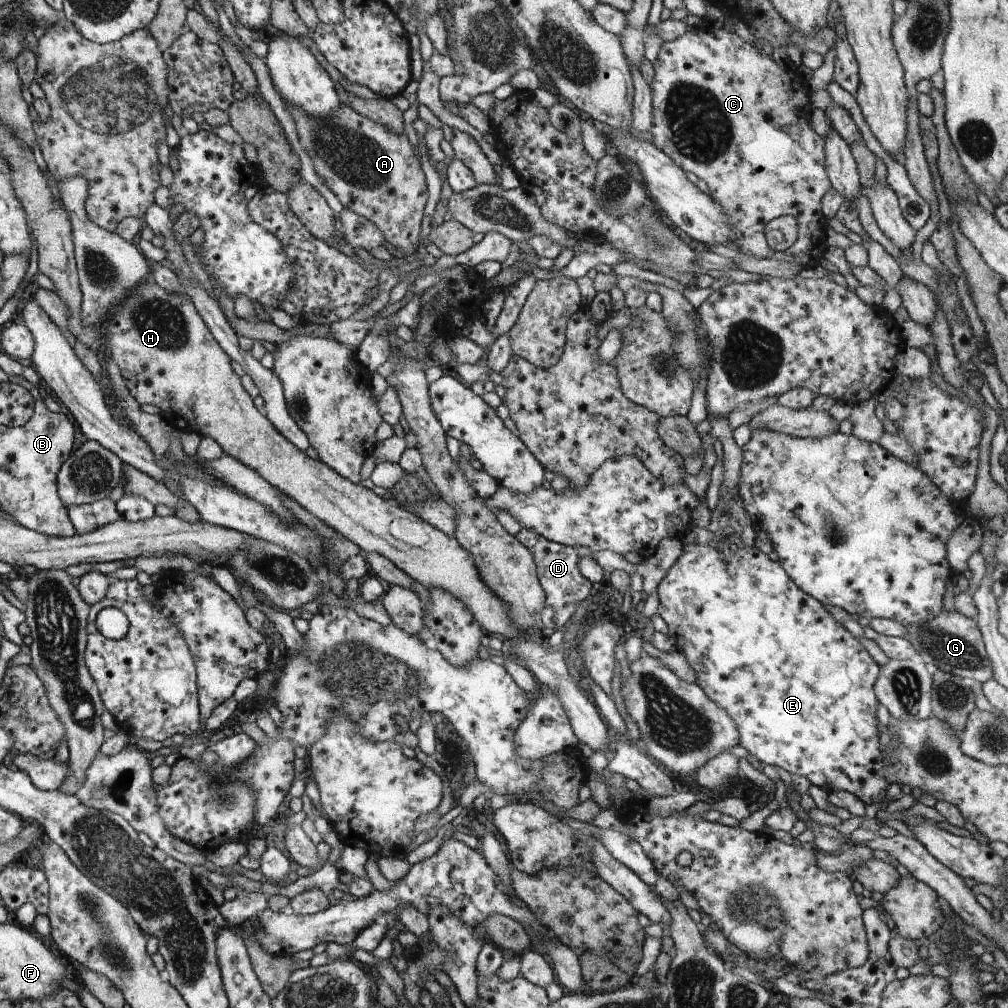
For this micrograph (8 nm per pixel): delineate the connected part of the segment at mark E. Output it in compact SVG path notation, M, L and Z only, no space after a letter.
M683 543L682 554L664 577L657 588L659 594L658 614L668 626L668 635L675 648L684 654L688 664L696 674L695 683L706 693L706 696L724 709L733 718L736 730L740 736L739 744L748 750L750 757L784 768L789 773L806 776L811 782L823 788L828 793L844 790L855 794L867 805L884 803L886 789L890 785L885 777L885 764L882 762L879 736L882 731L876 717L879 700L876 698L873 686L879 675L880 666L868 654L862 643L837 621L819 600L806 594L796 586L796 583L786 574L780 561L773 561L755 544L742 549L731 547L720 549L714 543Z

